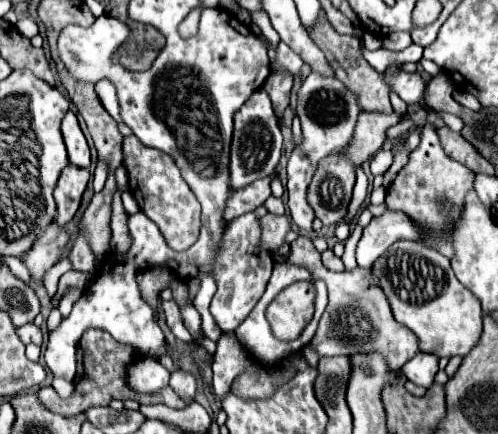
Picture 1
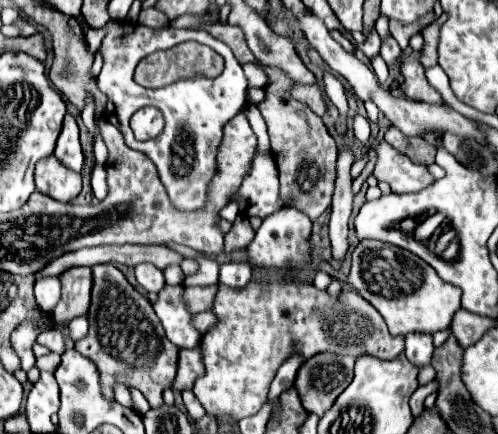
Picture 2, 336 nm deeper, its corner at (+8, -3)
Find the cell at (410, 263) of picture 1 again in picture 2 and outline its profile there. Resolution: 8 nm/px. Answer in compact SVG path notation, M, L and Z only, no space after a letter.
M362 240L356 250L352 252L352 268L348 274L348 282L358 290L358 294L362 298L366 298L386 320L390 334L392 336L406 336L410 332L422 332L422 334L434 334L438 330L450 330L452 324L452 316L460 310L460 298L462 298L462 290L444 282L436 270L426 264L424 260L420 260L416 254L386 244L386 242L378 242L378 240Z

